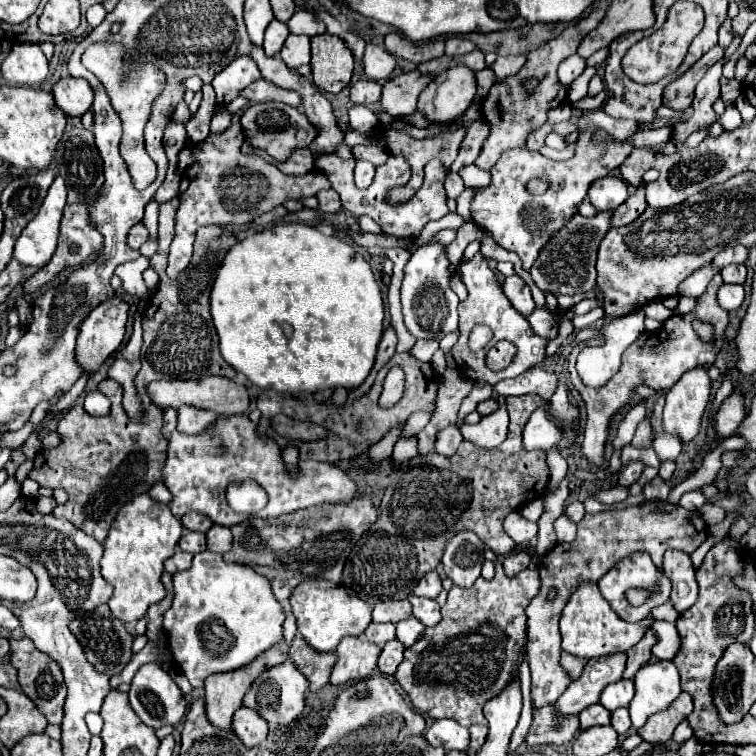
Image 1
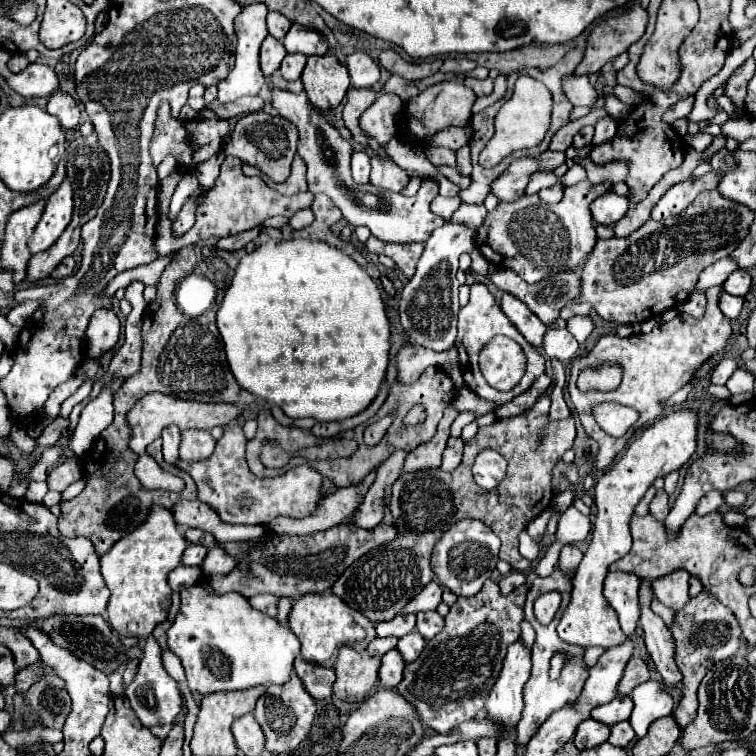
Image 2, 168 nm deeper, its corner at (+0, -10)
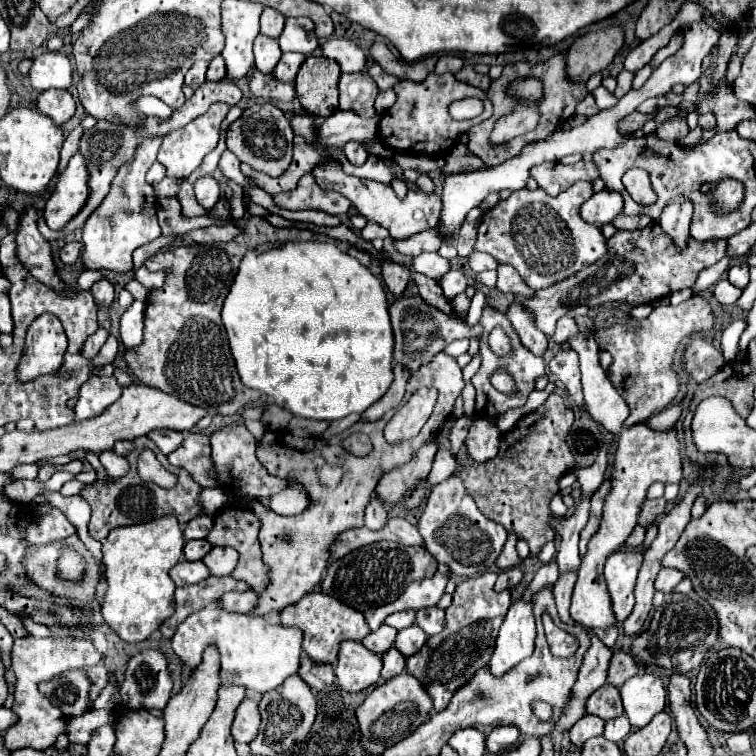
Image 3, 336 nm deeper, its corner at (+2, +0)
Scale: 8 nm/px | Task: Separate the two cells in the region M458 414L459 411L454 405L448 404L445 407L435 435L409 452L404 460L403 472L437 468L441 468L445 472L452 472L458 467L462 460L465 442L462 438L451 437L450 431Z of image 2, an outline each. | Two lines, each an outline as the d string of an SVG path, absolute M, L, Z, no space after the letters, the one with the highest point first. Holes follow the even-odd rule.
M448 404L445 407L441 421L438 422L435 435L418 445L406 456L403 465L403 472L413 472L422 469L440 468L443 458L443 451L446 449L448 438L451 437L451 426L459 414L457 407Z
M449 437L440 468L445 472L452 472L462 460L463 445L462 438Z

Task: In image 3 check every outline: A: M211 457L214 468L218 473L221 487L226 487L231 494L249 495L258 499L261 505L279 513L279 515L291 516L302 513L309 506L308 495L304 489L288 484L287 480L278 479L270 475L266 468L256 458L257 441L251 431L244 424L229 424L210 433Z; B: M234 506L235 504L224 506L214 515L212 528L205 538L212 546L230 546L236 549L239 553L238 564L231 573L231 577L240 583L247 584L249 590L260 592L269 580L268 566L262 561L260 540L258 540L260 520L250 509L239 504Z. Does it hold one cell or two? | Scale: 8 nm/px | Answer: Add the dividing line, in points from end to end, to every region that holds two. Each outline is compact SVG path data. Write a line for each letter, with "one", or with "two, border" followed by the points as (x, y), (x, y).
A: two, border (288, 485), (273, 494), (261, 497)
B: one

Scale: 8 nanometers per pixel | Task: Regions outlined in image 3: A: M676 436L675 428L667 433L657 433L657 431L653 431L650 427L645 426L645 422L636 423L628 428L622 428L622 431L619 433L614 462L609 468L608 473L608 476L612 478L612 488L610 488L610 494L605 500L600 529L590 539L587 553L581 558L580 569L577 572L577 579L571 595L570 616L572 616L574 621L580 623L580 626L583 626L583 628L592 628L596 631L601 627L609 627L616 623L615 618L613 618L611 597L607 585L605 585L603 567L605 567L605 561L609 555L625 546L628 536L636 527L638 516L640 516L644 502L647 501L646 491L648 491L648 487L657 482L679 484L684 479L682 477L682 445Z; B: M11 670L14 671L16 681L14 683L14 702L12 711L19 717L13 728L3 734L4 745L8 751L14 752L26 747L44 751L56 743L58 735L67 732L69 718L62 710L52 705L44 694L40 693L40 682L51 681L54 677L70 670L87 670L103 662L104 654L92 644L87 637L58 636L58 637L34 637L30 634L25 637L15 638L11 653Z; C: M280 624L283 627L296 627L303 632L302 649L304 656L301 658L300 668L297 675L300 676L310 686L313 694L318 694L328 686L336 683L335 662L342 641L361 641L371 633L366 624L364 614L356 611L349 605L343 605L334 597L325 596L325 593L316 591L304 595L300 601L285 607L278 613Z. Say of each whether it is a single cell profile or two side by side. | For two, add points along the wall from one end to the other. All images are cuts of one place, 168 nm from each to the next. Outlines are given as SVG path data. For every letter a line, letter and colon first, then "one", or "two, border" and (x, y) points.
A: one
B: one
C: two, border (304, 656), (306, 655), (317, 662), (331, 663), (333, 665)

